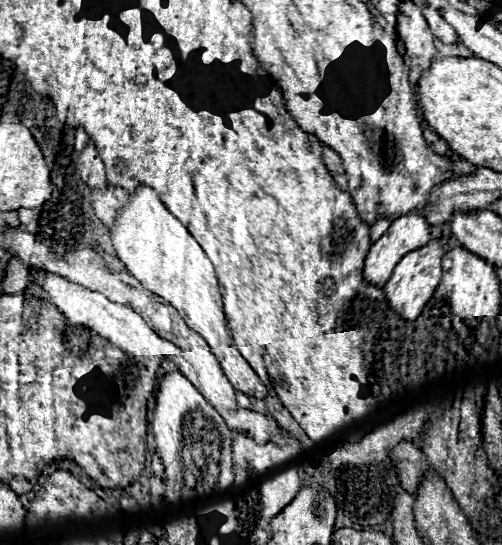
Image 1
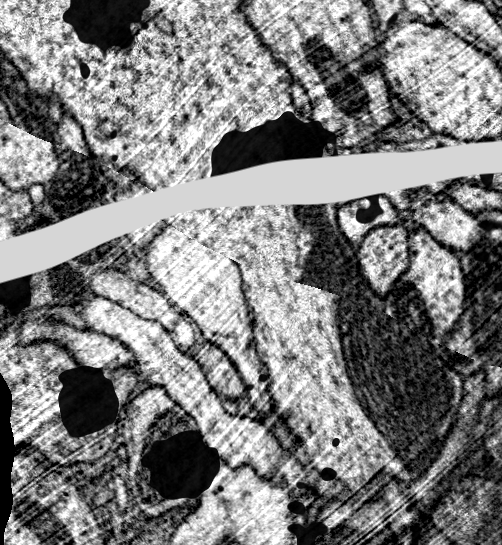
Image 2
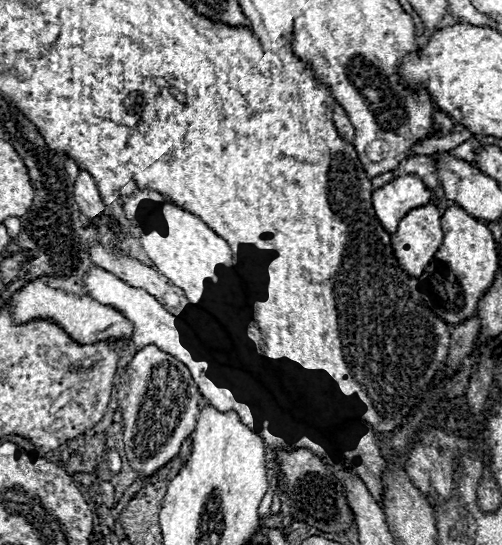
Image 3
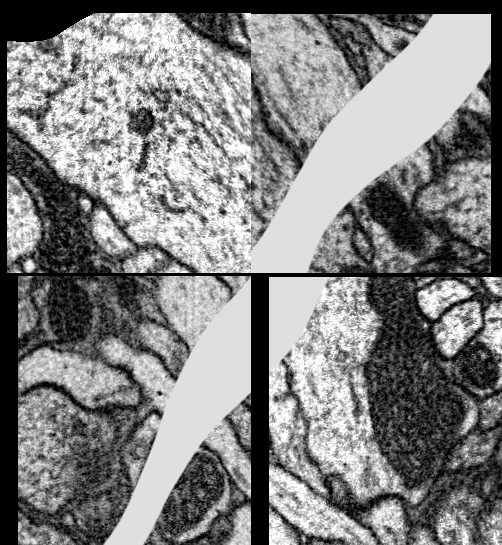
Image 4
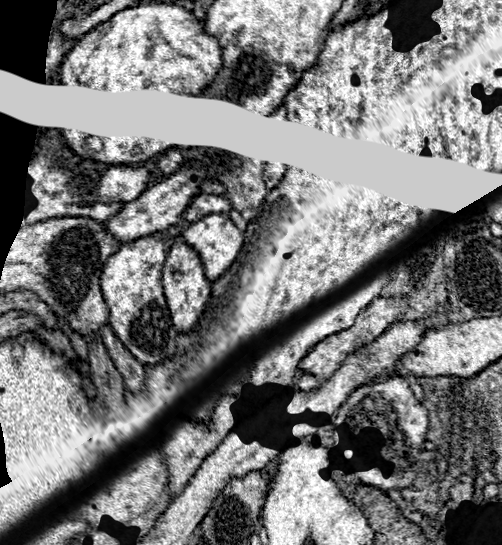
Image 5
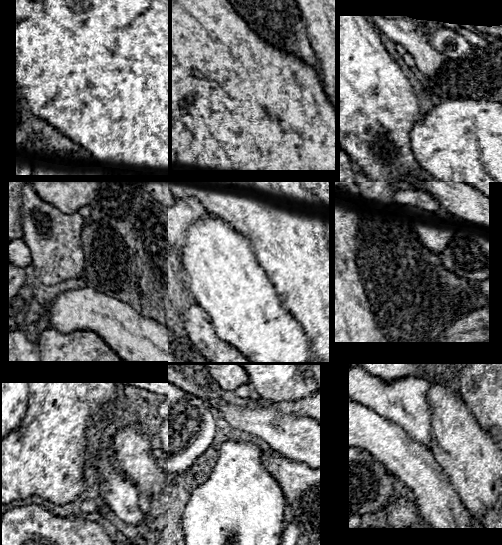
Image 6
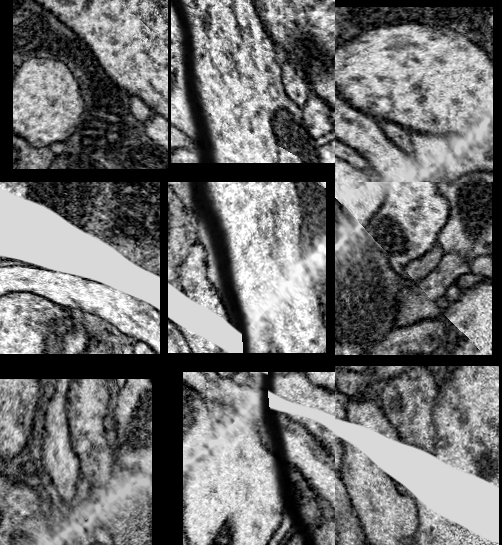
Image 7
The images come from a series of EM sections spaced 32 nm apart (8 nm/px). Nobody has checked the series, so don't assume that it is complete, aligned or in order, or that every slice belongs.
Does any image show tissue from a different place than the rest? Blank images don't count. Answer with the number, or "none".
none

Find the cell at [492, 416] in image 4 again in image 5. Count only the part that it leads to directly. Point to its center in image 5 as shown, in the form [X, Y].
[129, 368]

